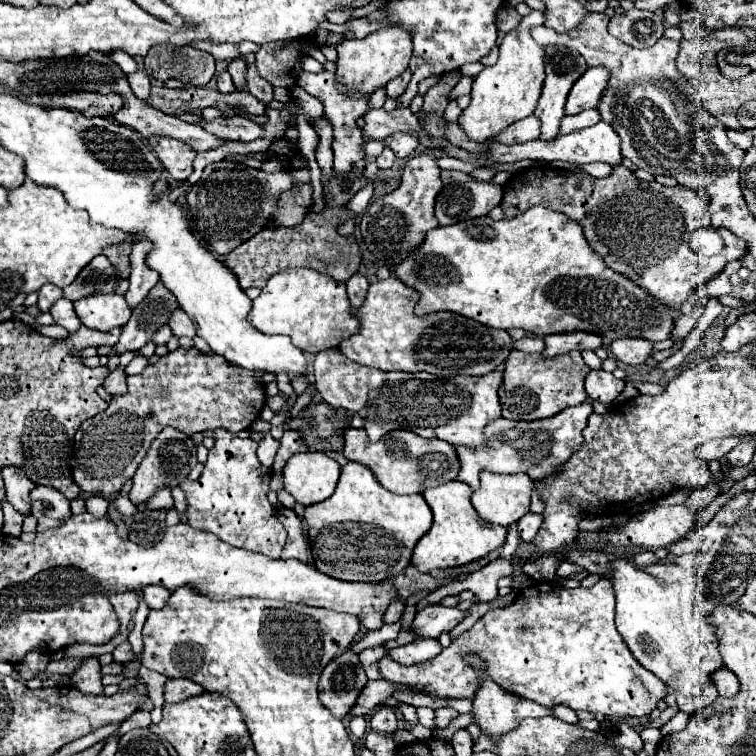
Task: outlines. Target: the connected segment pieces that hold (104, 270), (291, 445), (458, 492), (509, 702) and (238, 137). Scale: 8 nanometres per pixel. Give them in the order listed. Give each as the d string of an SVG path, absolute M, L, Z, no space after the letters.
M96 255L84 271L80 271L78 279L64 287L64 297L70 301L78 301L90 295L106 295L106 293L116 293L116 285L122 277L116 275L116 267L108 263L106 255Z
M292 429L284 431L284 437L280 439L280 449L278 449L276 459L274 459L274 471L282 471L284 465L286 465L286 461L294 453L298 453L300 445L302 445L302 439L300 439L300 433L298 431L292 431Z
M448 481L444 485L426 489L422 493L434 513L434 523L432 523L432 529L424 535L424 539L418 541L418 545L412 553L414 567L418 567L424 573L430 573L432 569L460 567L470 561L482 559L488 553L492 553L494 549L504 545L508 529L494 525L494 523L484 523L484 519L480 519L476 515L476 509L470 503L472 492L473 490L462 481Z
M468 653L468 655L464 655L464 661L466 661L468 665L472 665L472 669L476 669L476 671L482 673L482 675L480 675L480 687L478 687L478 691L476 691L476 695L474 695L472 713L476 715L476 723L480 725L480 729L486 731L488 735L494 735L494 737L496 737L496 735L500 735L500 733L506 733L506 731L514 729L514 727L516 727L522 719L526 719L526 717L546 717L546 715L552 715L550 709L546 709L546 707L542 707L542 705L538 705L538 703L520 699L518 695L512 695L512 693L504 691L500 685L496 685L492 679L488 679L488 675L484 673L486 663L484 663L484 659L480 659L478 655Z
M218 117L200 125L204 125L206 131L232 141L254 141L266 135L266 129L248 117L232 117L232 119Z

